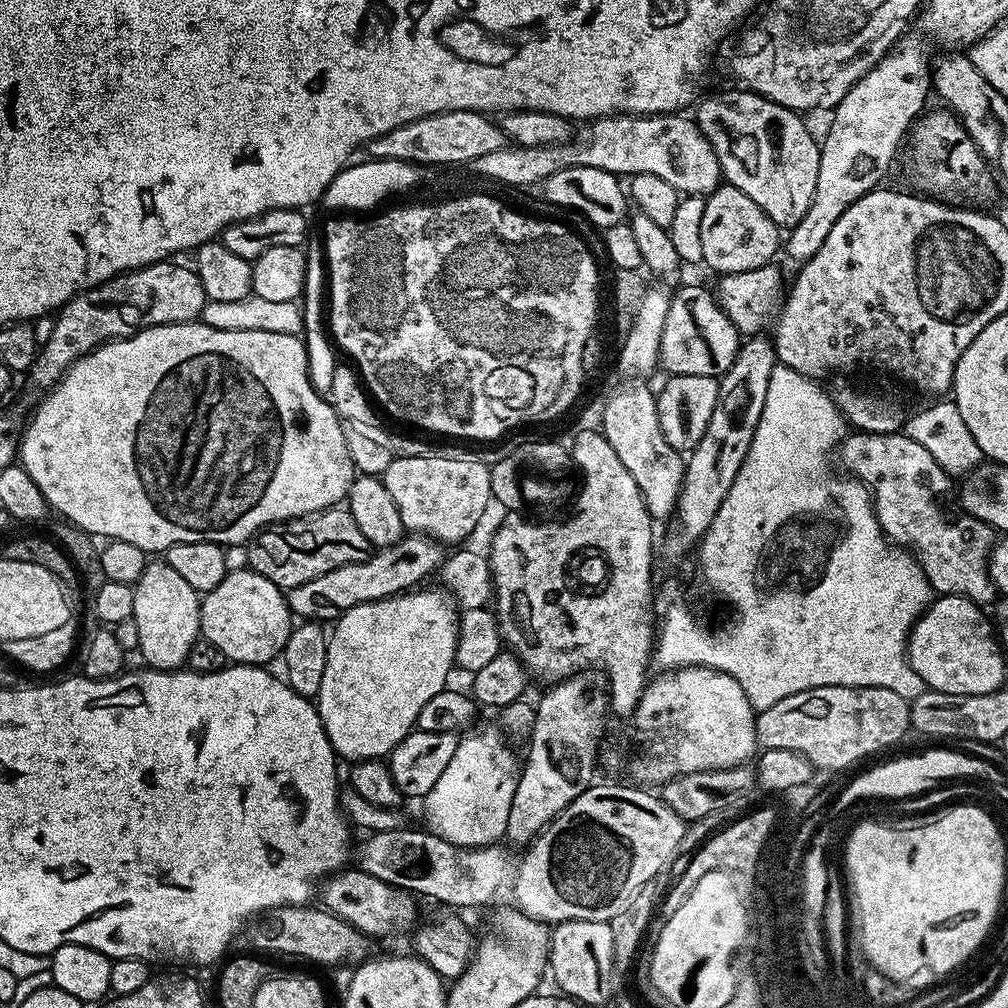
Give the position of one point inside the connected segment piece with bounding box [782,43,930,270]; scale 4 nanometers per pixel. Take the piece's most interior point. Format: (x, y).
(867, 127)

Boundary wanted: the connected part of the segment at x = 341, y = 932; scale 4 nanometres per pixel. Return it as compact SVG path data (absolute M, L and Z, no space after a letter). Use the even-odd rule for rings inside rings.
M287 904L284 908L273 908L271 912L263 913L251 925L253 946L261 948L256 949L261 953L277 952L280 956L301 956L302 959L313 960L316 964L340 964L343 960L360 962L369 955L369 937L333 912L320 906L312 907Z

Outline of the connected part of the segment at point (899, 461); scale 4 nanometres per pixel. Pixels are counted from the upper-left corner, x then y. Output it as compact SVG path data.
M856 430L845 435L838 448L838 460L839 456L844 463L843 471L867 484L874 497L876 517L884 535L891 543L915 556L932 583L933 593L941 596L961 596L981 606L988 606L988 603L991 605L997 599L996 583L988 573L988 555L998 539L997 533L986 522L975 520L960 507L954 495L953 477L934 460L926 447L905 436L903 431L874 434Z

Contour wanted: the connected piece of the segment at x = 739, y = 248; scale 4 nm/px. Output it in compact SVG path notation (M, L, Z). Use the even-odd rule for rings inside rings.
M721 184L706 198L702 214L701 245L703 263L709 264L715 275L746 273L771 263L779 253L782 234L765 211L750 196L729 184Z

